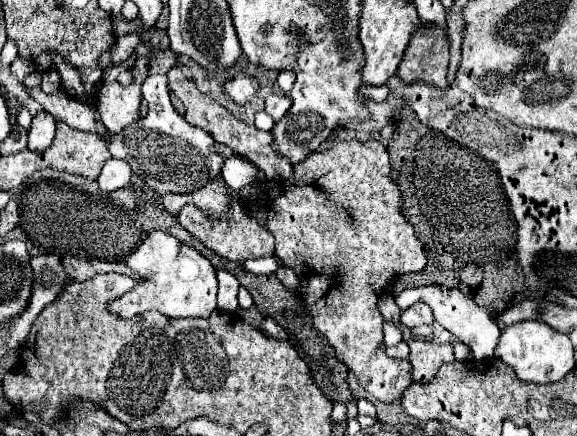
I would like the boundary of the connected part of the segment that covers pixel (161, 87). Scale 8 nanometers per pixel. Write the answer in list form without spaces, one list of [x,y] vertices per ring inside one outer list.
[[[149,75],[143,83],[141,83],[141,93],[149,103],[149,113],[133,123],[131,127],[127,127],[125,131],[117,133],[117,137],[113,141],[109,141],[109,151],[113,157],[121,157],[123,161],[127,161],[131,165],[131,169],[139,175],[143,175],[145,185],[163,195],[163,193],[193,193],[201,187],[205,187],[207,183],[211,183],[215,177],[219,177],[221,173],[221,165],[235,155],[235,151],[231,151],[225,145],[215,145],[215,141],[211,139],[211,135],[205,135],[203,129],[197,129],[193,125],[189,125],[173,107],[171,107],[171,99],[169,99],[169,87],[167,87],[167,77],[165,75]]]

